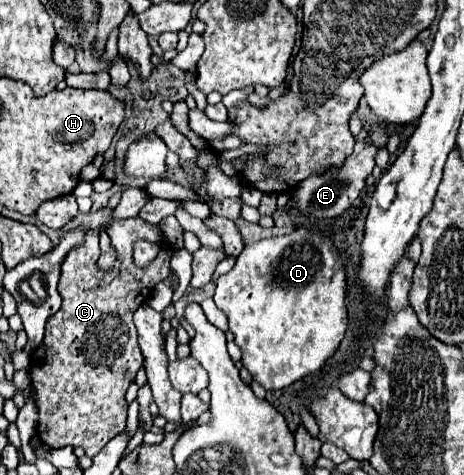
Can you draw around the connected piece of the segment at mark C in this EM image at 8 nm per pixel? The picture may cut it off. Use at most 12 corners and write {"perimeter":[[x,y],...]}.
{"perimeter":[[140,217],[68,253],[62,307],[30,355],[38,437],[94,457],[126,427],[144,365],[133,314],[170,274],[148,269]]}

